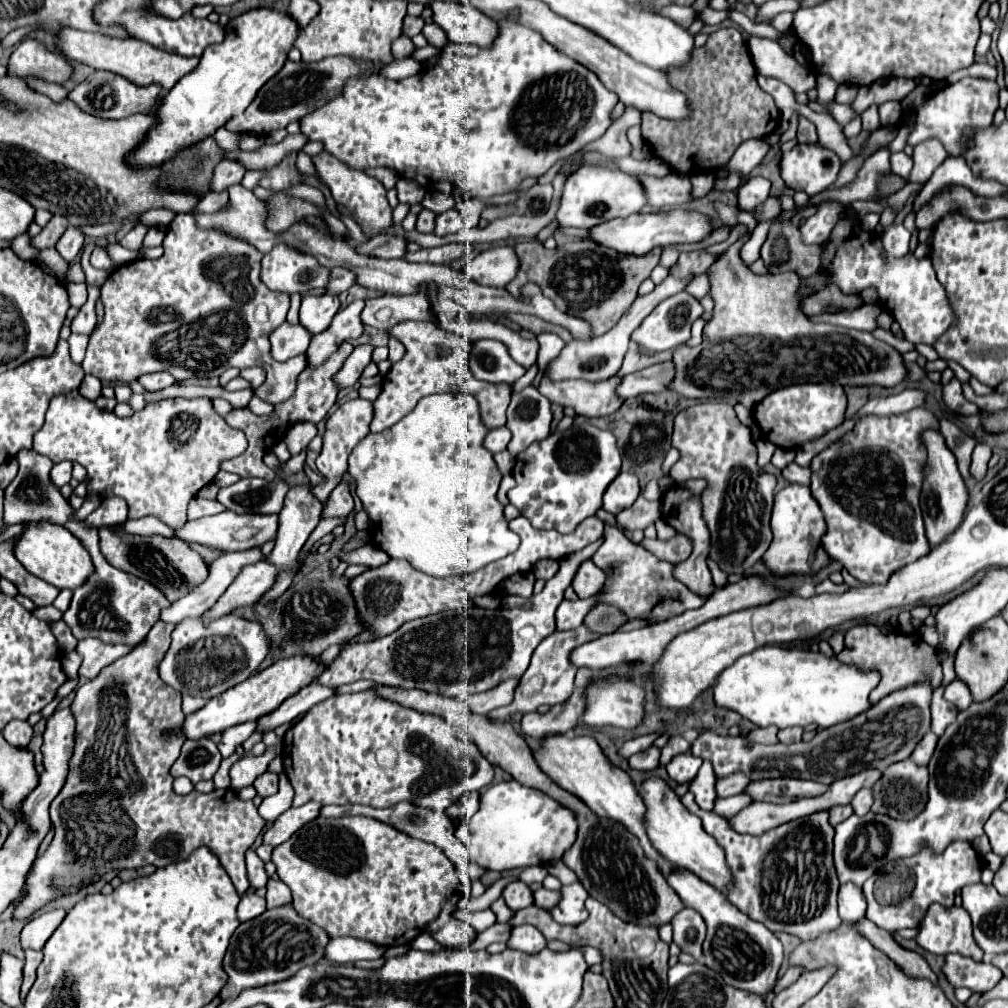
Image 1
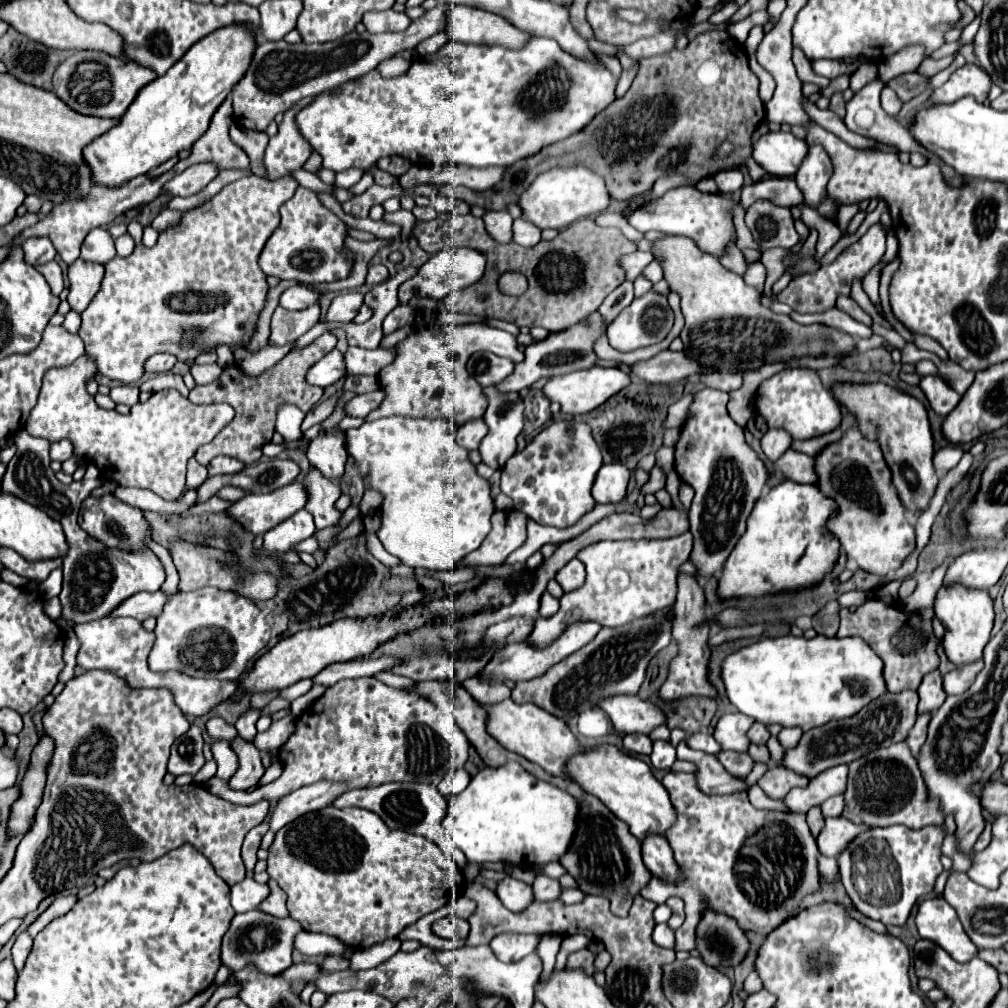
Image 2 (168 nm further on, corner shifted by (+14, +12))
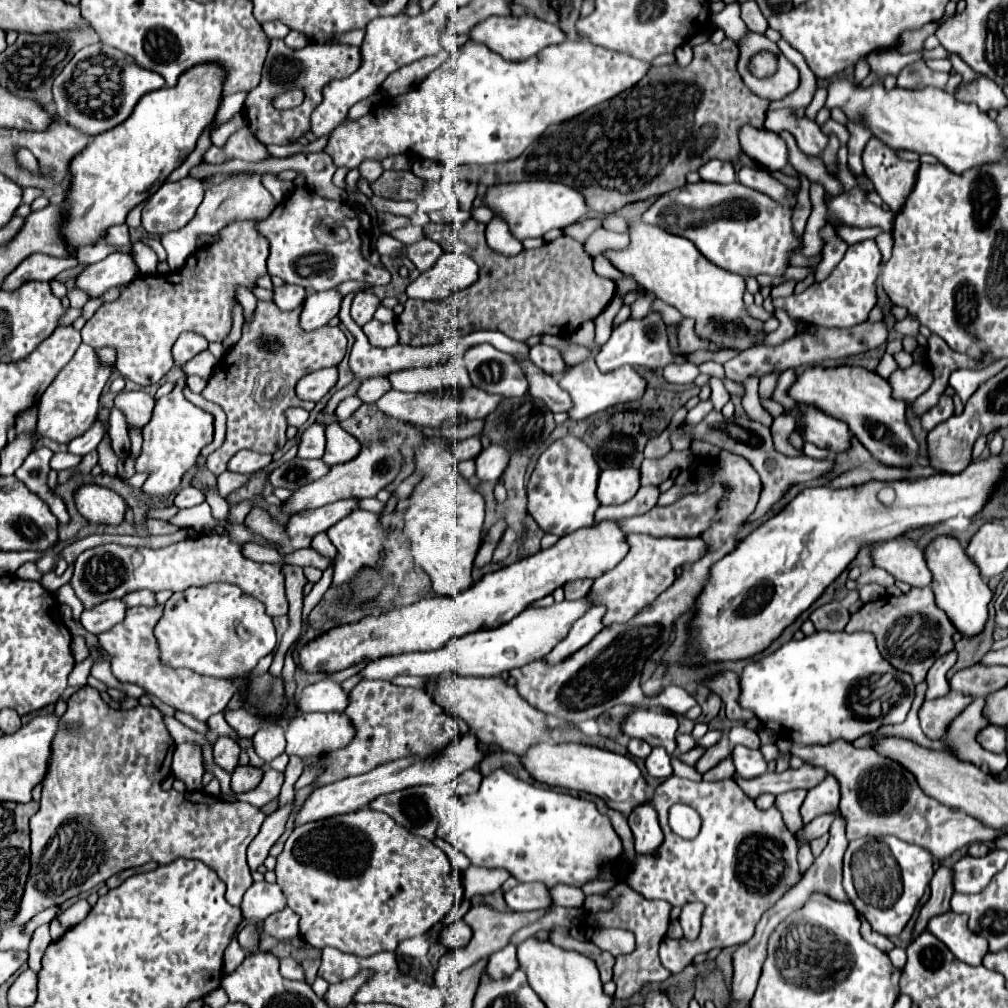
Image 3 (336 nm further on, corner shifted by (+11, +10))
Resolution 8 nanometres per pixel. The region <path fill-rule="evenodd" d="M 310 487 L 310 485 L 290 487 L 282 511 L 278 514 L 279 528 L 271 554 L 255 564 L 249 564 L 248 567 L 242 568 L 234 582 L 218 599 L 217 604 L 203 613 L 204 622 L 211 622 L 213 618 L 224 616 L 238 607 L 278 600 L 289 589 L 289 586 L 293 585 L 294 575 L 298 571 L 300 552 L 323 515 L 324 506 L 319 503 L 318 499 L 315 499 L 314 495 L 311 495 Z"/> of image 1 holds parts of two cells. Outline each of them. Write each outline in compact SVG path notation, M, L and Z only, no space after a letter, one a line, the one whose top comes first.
M310 485L291 486L287 493L282 511L278 514L279 528L275 545L271 554L264 558L267 562L277 566L279 576L272 589L259 600L259 603L268 603L274 599L278 600L289 589L289 586L294 583L293 579L298 571L300 552L312 531L318 526L318 522L320 522L323 515L324 506L322 503L319 503L318 499L315 499L314 495L311 495L310 487Z
M264 558L242 568L234 582L218 599L217 604L203 613L204 622L211 622L213 618L224 616L238 607L259 603L259 600L272 589L278 576L277 566Z

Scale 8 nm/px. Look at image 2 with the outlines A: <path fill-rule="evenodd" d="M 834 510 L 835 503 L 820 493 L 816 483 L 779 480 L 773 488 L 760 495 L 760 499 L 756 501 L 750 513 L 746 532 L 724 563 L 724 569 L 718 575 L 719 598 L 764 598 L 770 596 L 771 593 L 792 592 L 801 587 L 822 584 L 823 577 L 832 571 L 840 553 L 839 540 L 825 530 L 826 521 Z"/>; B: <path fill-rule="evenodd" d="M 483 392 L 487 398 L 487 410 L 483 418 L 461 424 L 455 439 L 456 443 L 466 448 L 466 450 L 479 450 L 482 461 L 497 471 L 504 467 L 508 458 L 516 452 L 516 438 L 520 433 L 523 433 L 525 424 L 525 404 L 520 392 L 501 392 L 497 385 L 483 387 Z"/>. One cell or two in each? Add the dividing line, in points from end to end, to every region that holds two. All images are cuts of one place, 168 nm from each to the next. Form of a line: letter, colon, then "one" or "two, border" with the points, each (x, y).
A: one
B: two, border (483, 418), (483, 422), (488, 430), (481, 439), (477, 449)

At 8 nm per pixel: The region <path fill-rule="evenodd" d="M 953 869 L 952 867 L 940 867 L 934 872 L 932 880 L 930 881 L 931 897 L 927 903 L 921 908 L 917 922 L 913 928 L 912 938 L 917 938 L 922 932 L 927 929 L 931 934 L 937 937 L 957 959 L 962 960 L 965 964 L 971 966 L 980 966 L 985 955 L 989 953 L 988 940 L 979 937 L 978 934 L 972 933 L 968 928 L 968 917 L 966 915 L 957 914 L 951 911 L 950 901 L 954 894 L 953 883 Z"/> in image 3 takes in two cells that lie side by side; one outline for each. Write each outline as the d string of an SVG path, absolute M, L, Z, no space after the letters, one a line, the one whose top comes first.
M940 867L934 872L930 881L931 897L921 908L919 916L917 916L917 922L915 922L915 927L913 928L913 939L925 932L931 918L951 911L950 901L954 894L952 877L952 867Z
M953 911L938 914L931 918L926 929L965 964L980 966L984 956L989 953L988 940L972 933L966 915Z

